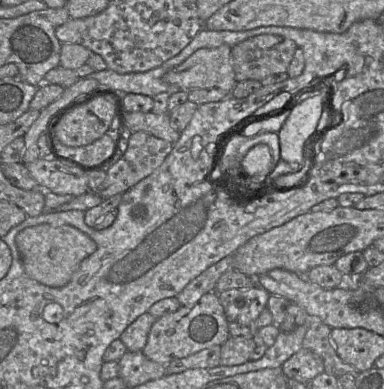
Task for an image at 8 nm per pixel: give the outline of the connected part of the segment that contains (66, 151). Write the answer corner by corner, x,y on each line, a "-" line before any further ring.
114,125
110,132
108,131
101,138
89,145
80,147
65,146
55,137
56,150
63,157
75,160
84,166
93,167
107,163
111,159
117,131
118,125

